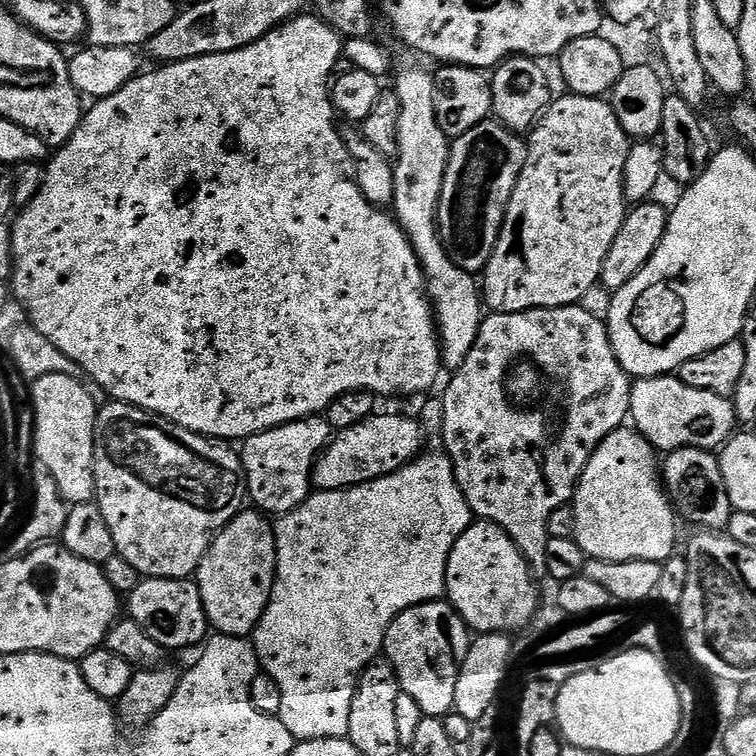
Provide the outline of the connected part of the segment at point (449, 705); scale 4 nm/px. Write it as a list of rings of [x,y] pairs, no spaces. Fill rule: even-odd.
[[[438,599],[402,613],[389,626],[382,652],[396,671],[401,692],[410,694],[425,716],[443,718],[454,709],[454,689],[458,687],[461,661],[458,653],[469,640],[470,629],[456,609],[443,599]]]

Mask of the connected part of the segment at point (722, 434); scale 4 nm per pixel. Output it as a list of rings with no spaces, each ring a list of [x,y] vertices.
[[[676,374],[637,379],[630,394],[630,420],[635,431],[664,454],[679,448],[723,449],[738,428],[736,405],[729,397],[694,390]]]

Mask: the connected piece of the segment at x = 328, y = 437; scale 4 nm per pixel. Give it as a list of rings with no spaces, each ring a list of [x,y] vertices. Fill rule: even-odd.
[[[323,415],[307,416],[265,432],[259,432],[243,441],[239,449],[248,482],[248,496],[257,509],[279,518],[293,512],[306,502],[313,491],[312,469],[320,453],[332,441],[334,429]]]

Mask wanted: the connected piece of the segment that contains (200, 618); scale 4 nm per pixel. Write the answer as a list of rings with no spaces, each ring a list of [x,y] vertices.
[[[170,578],[141,579],[134,590],[127,593],[126,612],[158,646],[165,650],[171,648],[192,648],[203,645],[210,636],[208,615],[202,602],[202,594],[198,590],[195,579],[171,580]]]

